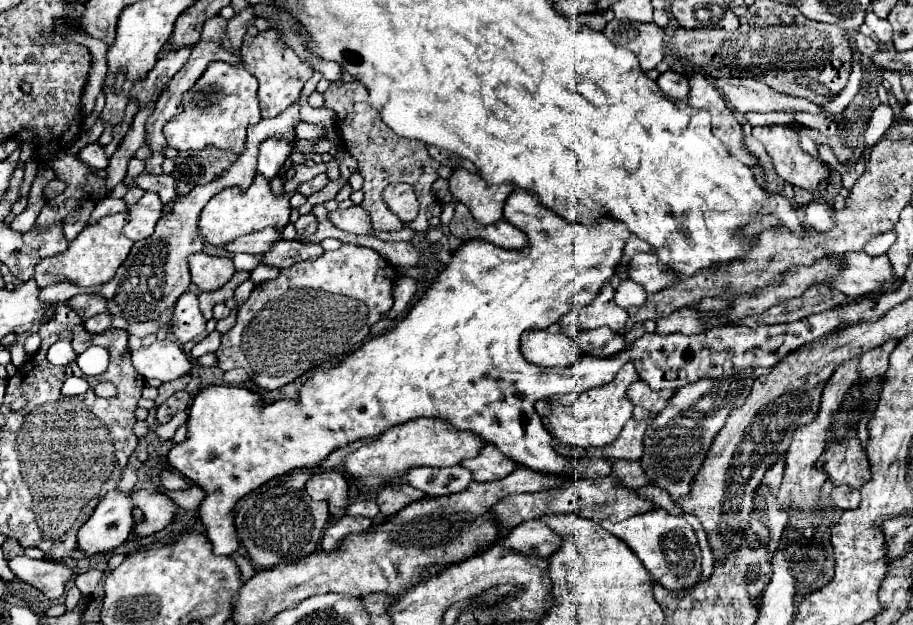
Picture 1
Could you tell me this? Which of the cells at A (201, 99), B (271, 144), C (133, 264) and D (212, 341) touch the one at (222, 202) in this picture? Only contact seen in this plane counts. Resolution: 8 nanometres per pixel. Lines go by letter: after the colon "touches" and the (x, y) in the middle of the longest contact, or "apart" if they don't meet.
A: apart
B: touches (263, 177)
C: touches (212, 197)
D: apart

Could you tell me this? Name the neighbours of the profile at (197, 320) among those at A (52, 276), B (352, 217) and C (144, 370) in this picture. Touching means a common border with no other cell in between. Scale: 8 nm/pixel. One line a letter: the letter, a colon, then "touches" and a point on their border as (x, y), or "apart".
A: apart
B: apart
C: touches (175, 340)

